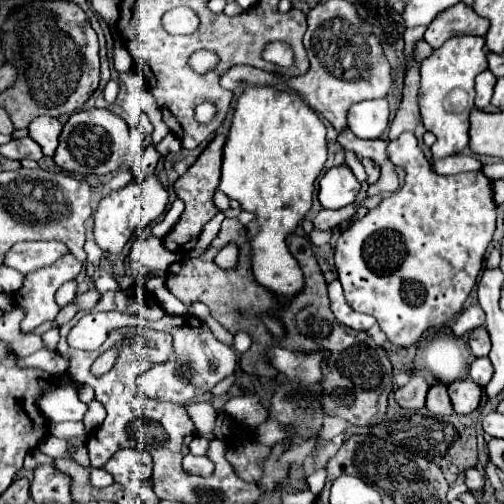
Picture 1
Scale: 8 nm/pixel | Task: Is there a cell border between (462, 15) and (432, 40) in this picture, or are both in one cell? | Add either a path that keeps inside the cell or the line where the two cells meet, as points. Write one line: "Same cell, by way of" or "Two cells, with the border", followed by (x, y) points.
Same cell, by way of (445, 21)

